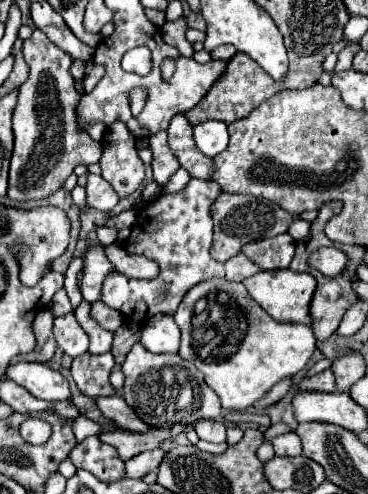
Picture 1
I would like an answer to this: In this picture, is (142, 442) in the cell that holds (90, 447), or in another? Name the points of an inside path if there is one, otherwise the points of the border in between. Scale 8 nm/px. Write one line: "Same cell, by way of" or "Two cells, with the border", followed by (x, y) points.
Two cells, with the border (98, 435), (99, 440), (115, 448), (117, 454), (119, 454), (119, 458), (121, 458), (121, 460), (124, 461)

